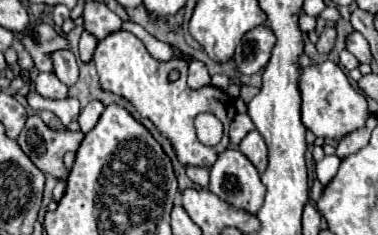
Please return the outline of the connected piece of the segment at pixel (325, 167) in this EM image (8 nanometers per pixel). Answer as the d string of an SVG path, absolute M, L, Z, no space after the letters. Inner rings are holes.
M325 156L319 164L317 164L317 178L319 178L319 182L323 184L323 186L327 186L331 180L333 180L333 176L337 174L337 168L339 168L339 158L337 156Z

